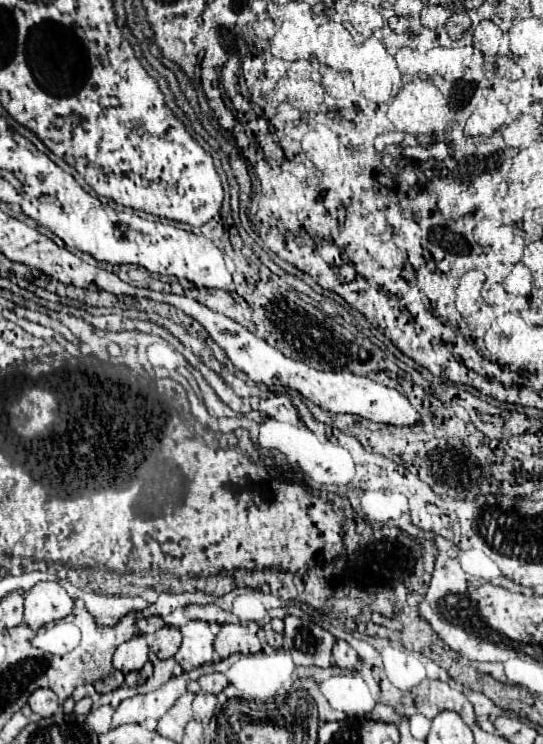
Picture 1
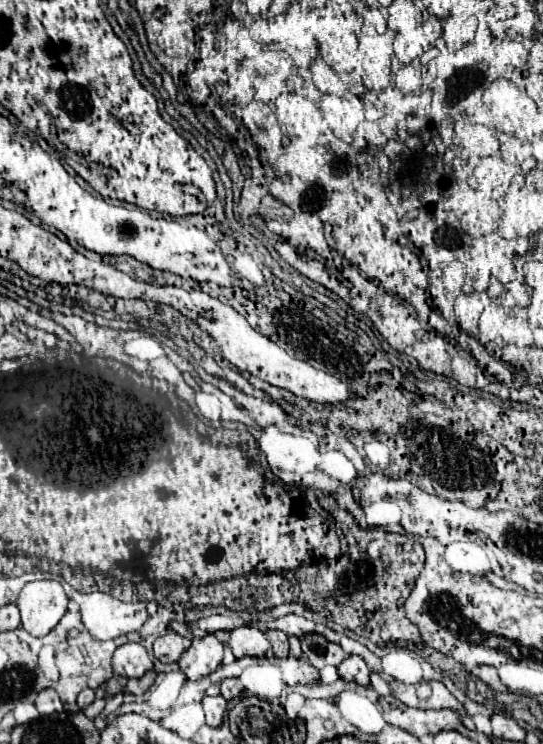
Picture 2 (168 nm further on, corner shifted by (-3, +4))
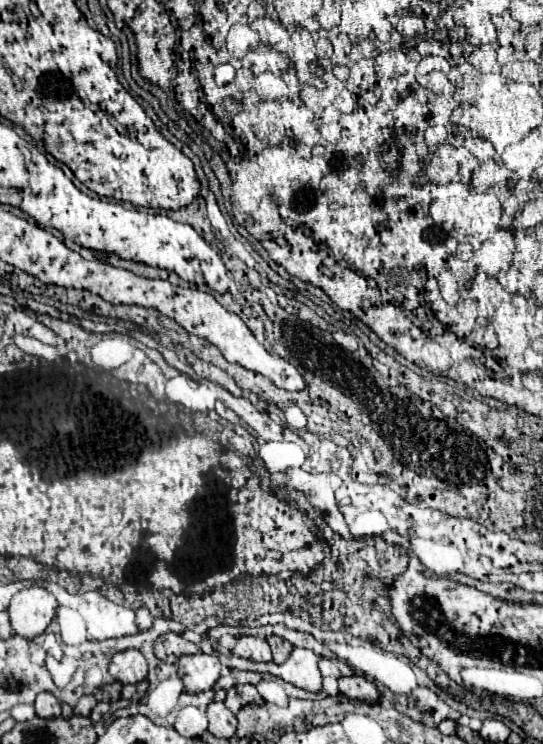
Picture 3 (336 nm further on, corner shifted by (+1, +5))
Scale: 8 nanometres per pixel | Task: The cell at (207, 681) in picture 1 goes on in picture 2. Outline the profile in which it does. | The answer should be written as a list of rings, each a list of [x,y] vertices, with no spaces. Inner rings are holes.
[[[224,679],[220,683],[220,689],[222,689],[222,697],[226,701],[232,701],[234,697],[238,697],[244,691],[244,685],[240,683],[240,679]]]

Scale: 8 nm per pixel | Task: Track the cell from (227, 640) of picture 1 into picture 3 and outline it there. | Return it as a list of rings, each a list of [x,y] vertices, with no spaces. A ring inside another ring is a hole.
[[[238,636],[236,646],[232,650],[240,658],[248,658],[254,662],[270,662],[270,646],[264,636]]]

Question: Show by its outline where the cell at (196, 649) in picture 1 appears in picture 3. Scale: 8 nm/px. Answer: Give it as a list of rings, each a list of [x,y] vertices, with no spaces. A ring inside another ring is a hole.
[[[188,654],[178,660],[178,676],[184,682],[186,692],[202,692],[214,686],[220,676],[220,660],[214,654]]]

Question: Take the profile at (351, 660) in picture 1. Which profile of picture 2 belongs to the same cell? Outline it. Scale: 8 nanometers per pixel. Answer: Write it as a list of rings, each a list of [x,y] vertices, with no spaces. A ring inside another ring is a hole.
[[[350,655],[346,657],[340,667],[338,667],[338,673],[344,681],[352,681],[352,683],[358,683],[358,685],[370,685],[370,669],[368,665],[364,663],[362,657],[358,655]]]

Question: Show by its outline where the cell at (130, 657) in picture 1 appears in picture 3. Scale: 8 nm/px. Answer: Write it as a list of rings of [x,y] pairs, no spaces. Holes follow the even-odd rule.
[[[122,650],[112,656],[110,674],[122,684],[136,684],[146,678],[148,662],[138,650]]]

